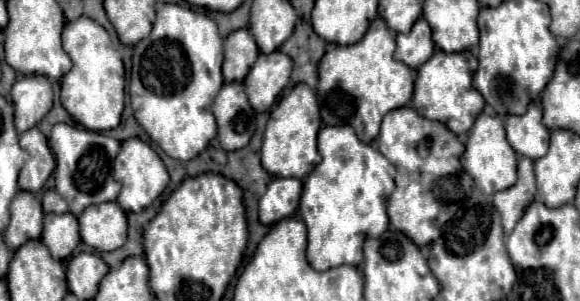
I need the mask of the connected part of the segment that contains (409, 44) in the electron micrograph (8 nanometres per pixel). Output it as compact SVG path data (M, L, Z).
M423 17L413 25L409 33L397 35L395 59L403 61L413 69L423 65L423 61L427 61L427 57L431 57L433 51L435 51L435 45L431 41L431 27Z

